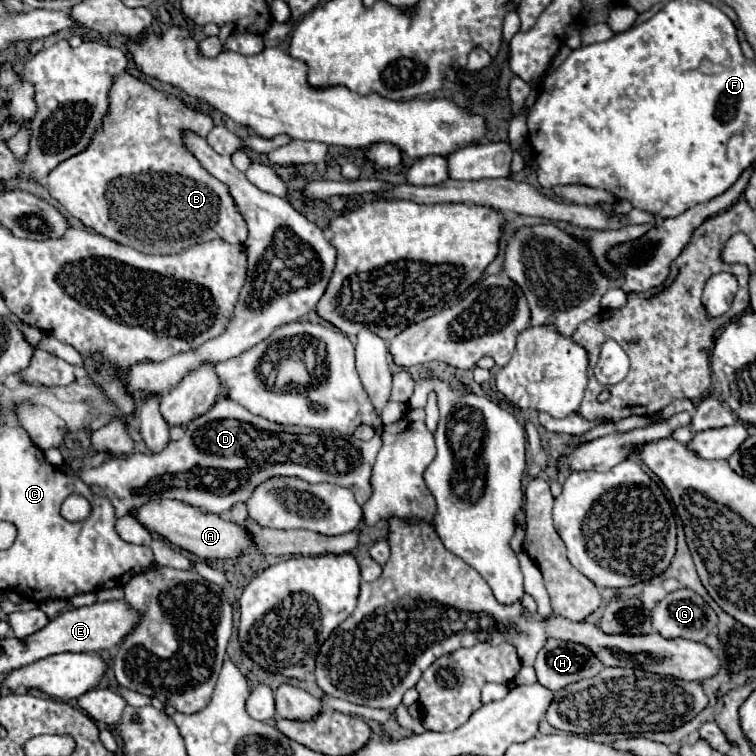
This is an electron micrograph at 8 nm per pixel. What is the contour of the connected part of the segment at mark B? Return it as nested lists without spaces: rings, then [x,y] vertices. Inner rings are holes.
[[[130,74],[114,80],[110,102],[110,114],[104,126],[94,134],[92,144],[64,164],[58,164],[48,174],[46,188],[52,198],[56,198],[74,218],[82,220],[86,228],[92,228],[118,244],[128,244],[144,254],[182,252],[192,244],[212,238],[222,238],[230,244],[244,242],[248,228],[240,212],[236,212],[228,188],[224,188],[214,176],[208,176],[208,172],[196,164],[196,158],[188,148],[180,144],[180,128],[192,128],[192,132],[206,136],[214,126],[212,118]]]

